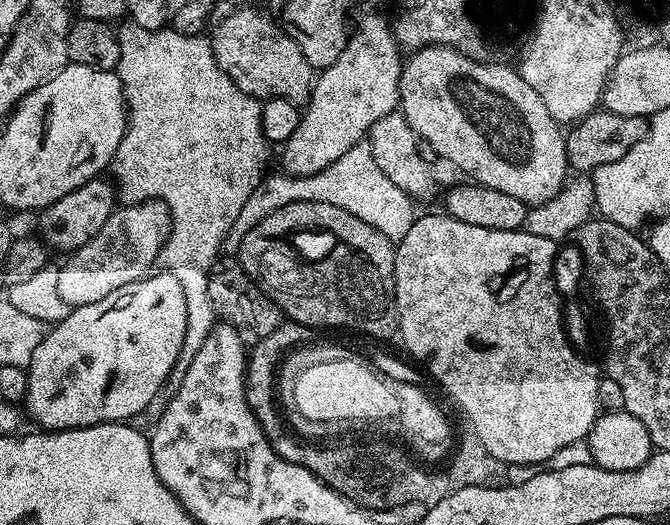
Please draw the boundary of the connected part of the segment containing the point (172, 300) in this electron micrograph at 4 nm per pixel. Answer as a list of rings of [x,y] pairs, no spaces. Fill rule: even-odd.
[[[165,272],[157,274],[126,282],[126,286],[118,286],[114,294],[98,298],[98,302],[71,309],[68,317],[47,329],[27,366],[28,393],[23,407],[26,412],[28,408],[36,426],[49,432],[65,432],[95,424],[128,422],[133,419],[131,416],[146,411],[152,399],[163,393],[174,362],[178,362],[188,323],[178,280]]]

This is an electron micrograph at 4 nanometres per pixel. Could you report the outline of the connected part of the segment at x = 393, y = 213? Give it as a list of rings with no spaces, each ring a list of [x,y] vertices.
[[[361,142],[350,146],[338,162],[326,166],[313,176],[290,176],[279,174],[280,176],[265,175],[260,181],[260,185],[246,198],[246,206],[242,206],[239,227],[247,230],[253,228],[255,224],[260,224],[274,210],[282,210],[282,206],[290,206],[299,200],[317,200],[318,202],[330,202],[330,206],[338,206],[358,218],[362,218],[374,230],[378,230],[387,240],[399,242],[410,230],[412,223],[416,221],[417,209],[414,210],[412,197],[407,196],[382,170],[378,170],[378,162],[374,162],[374,154],[366,142]]]

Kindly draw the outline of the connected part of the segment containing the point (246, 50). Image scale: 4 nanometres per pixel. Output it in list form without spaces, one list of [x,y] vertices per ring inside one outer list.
[[[240,8],[237,12],[230,13],[220,25],[215,25],[216,33],[215,28],[211,33],[211,56],[216,60],[217,66],[233,80],[234,85],[238,86],[238,90],[250,94],[255,100],[263,102],[285,96],[291,104],[300,106],[307,101],[312,92],[314,69],[306,62],[306,58],[302,58],[298,42],[294,42],[294,38],[290,38],[290,34],[273,20],[252,8]]]

